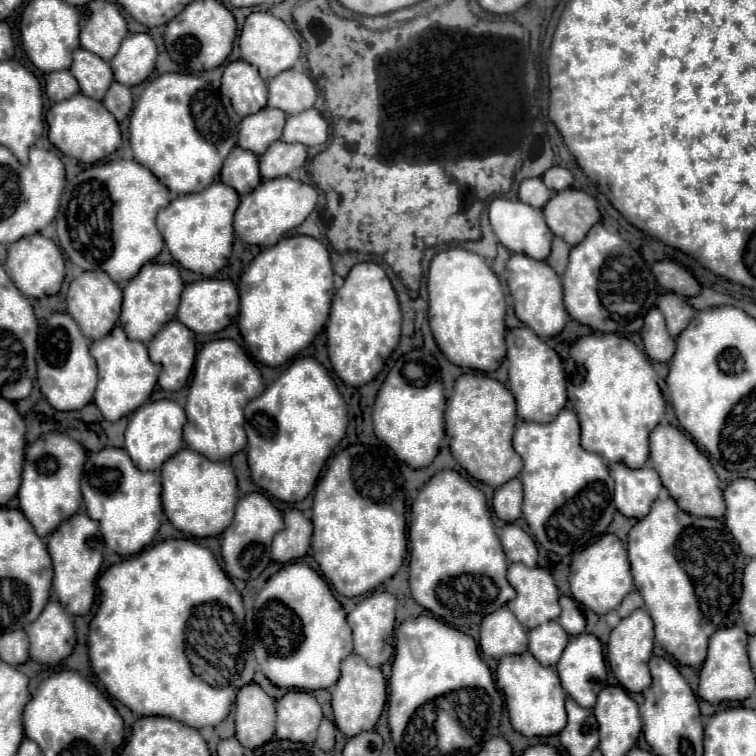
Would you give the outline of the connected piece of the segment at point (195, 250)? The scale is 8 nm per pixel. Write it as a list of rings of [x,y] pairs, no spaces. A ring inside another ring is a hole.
[[[214,182],[204,192],[178,196],[170,202],[170,206],[162,208],[158,212],[158,230],[162,232],[164,244],[176,262],[196,274],[214,276],[220,268],[226,266],[232,254],[232,216],[236,208],[238,192],[234,188],[228,188],[228,184],[224,182]]]

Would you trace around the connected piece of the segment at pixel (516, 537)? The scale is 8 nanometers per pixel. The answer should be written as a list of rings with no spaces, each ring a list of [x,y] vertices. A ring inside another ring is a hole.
[[[506,524],[500,532],[500,542],[504,548],[504,554],[510,562],[522,562],[528,568],[536,566],[538,560],[538,548],[534,540],[516,524]]]

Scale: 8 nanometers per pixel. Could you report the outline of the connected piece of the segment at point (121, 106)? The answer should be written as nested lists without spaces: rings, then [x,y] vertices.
[[[114,82],[110,86],[110,90],[106,92],[102,104],[116,116],[118,122],[122,122],[132,110],[132,92],[130,92],[128,86],[124,86],[120,82]]]

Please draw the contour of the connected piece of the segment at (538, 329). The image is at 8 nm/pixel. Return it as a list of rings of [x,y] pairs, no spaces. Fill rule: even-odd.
[[[524,254],[510,256],[508,272],[510,272],[510,278],[508,278],[510,296],[512,296],[512,304],[518,320],[522,320],[528,328],[532,328],[540,338],[560,334],[568,320],[568,312],[562,300],[560,276],[546,262],[532,260],[530,256],[524,256]]]

